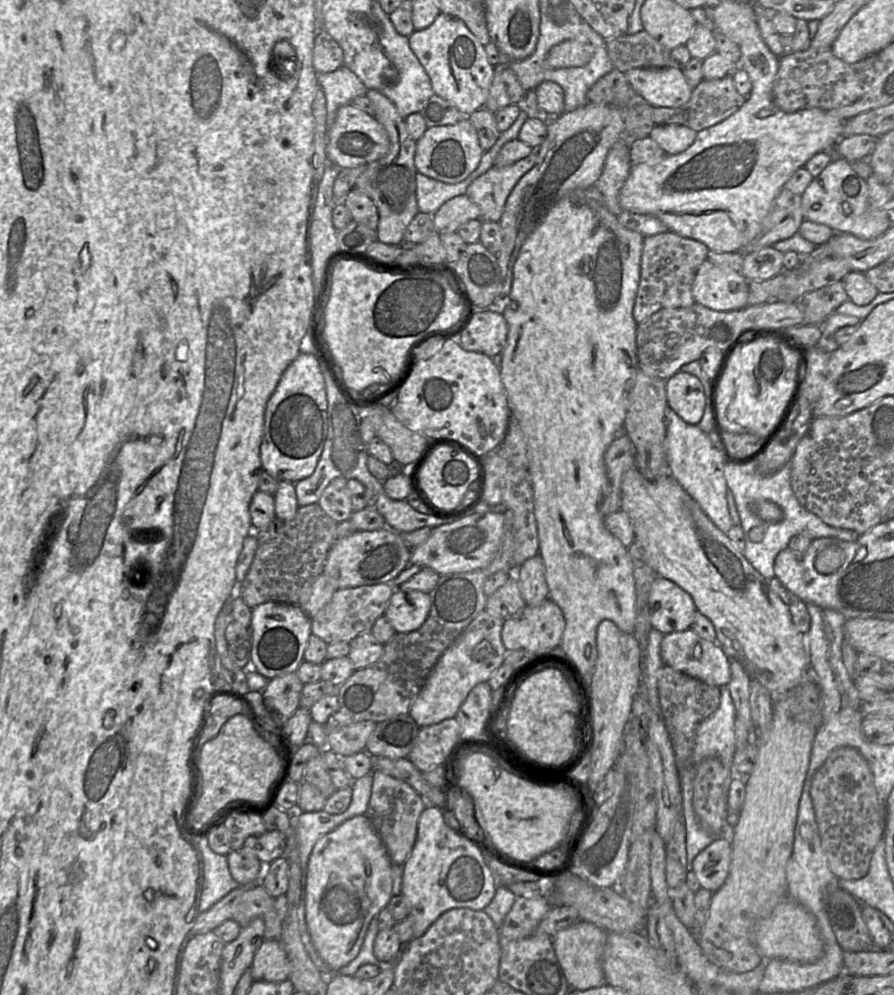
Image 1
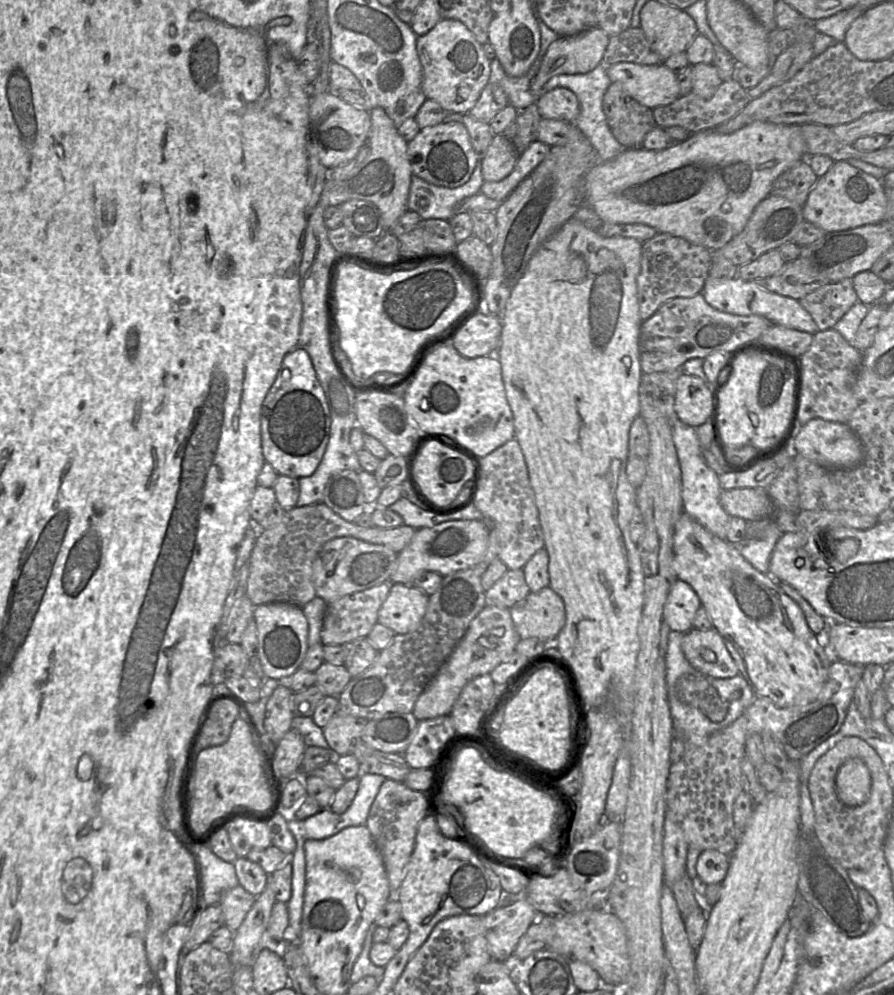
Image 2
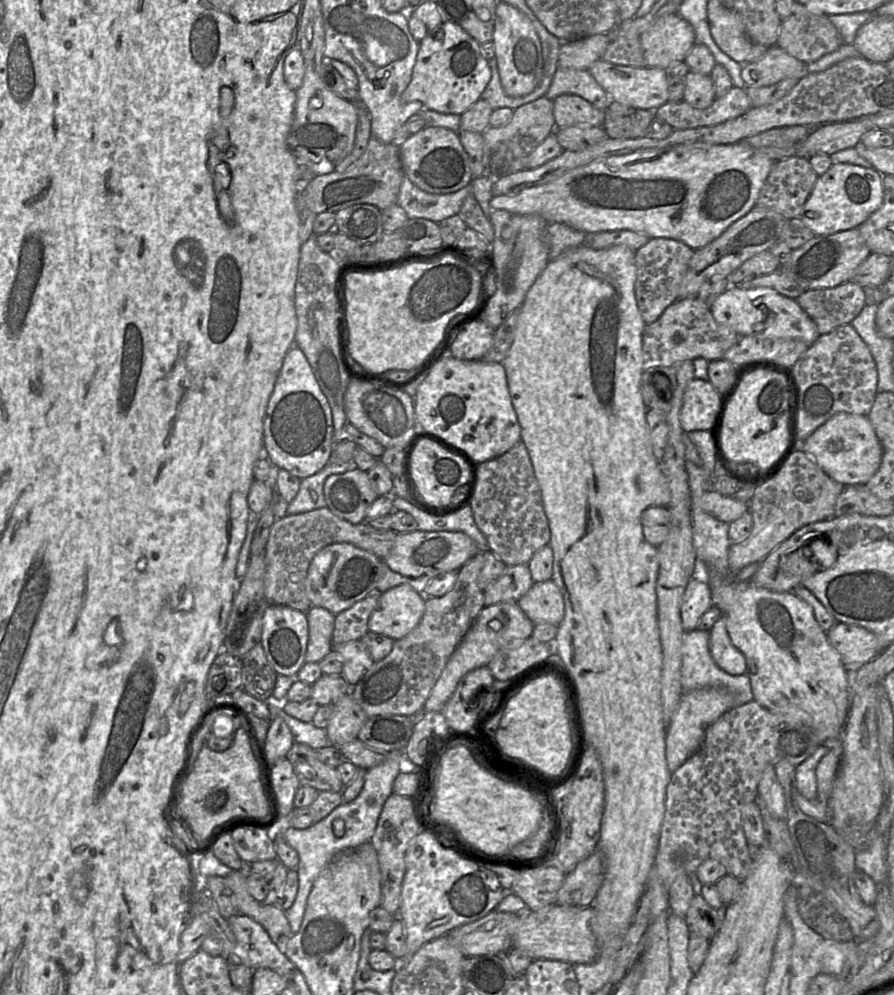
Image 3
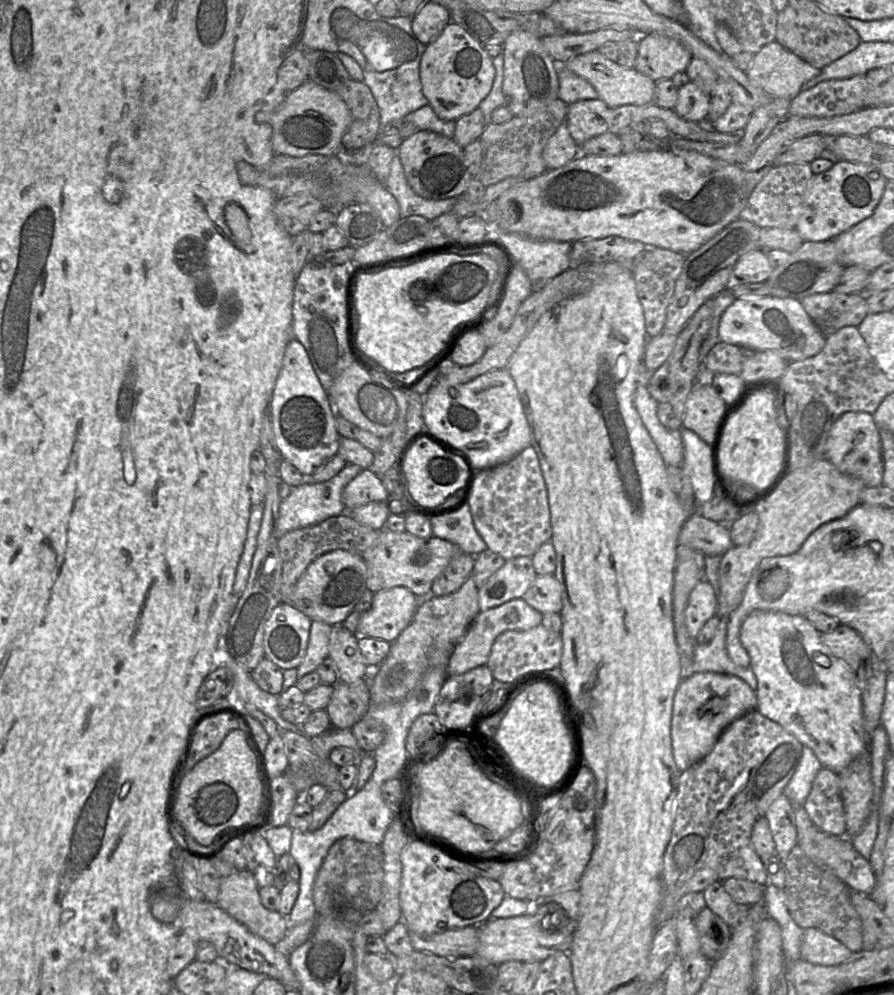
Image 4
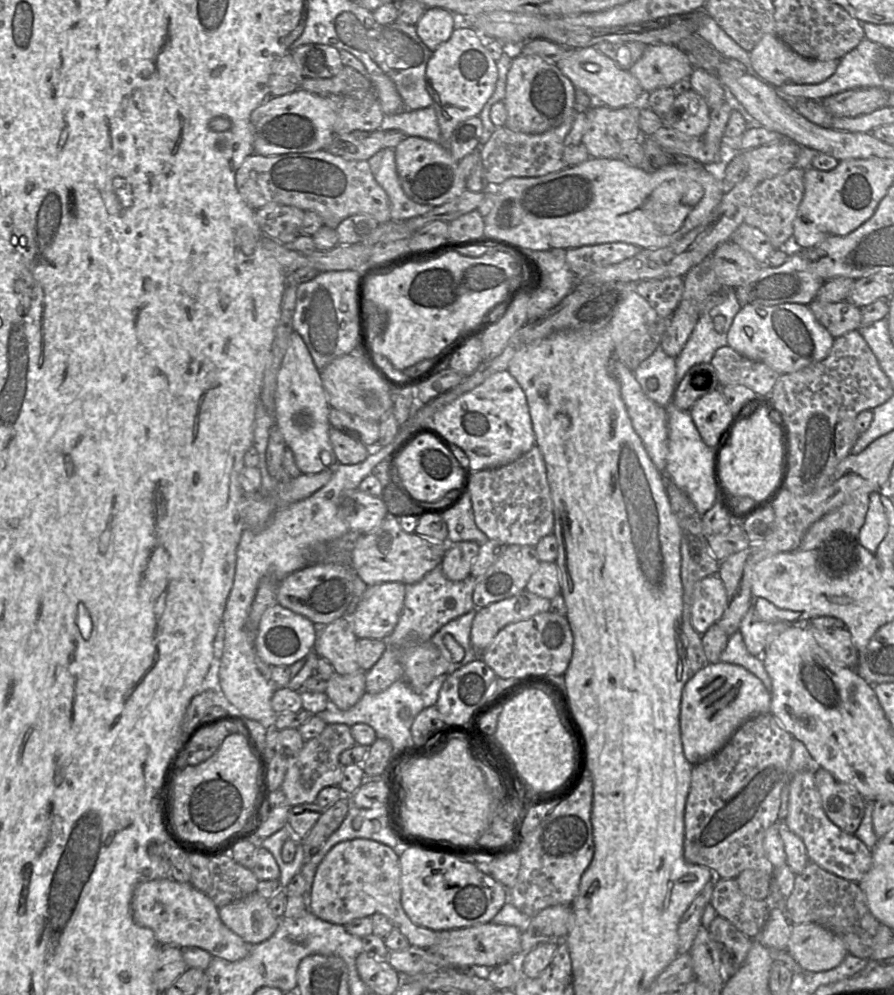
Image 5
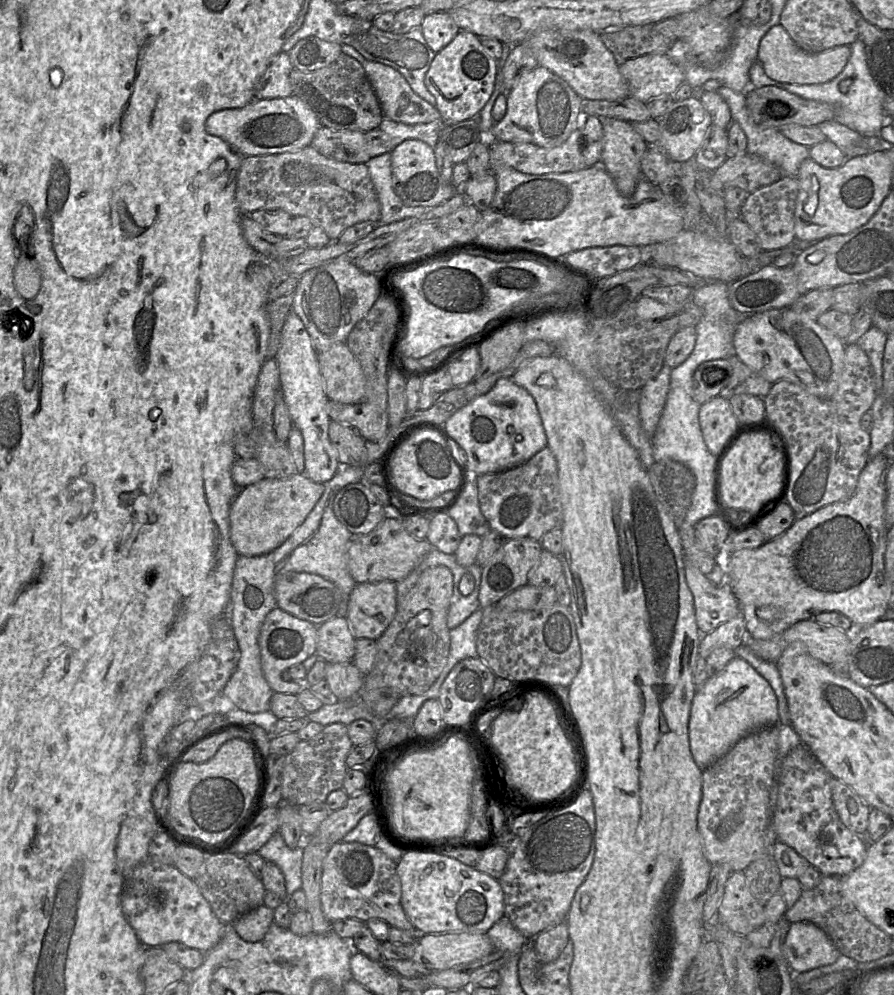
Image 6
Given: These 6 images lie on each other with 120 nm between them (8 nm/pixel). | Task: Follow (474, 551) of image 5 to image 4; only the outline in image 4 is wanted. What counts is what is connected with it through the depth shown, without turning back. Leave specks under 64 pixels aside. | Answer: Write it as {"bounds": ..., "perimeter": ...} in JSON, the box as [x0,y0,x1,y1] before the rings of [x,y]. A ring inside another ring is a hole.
{"bounds":[431,553,475,596],"perimeter":[[[457,553],[447,567],[434,580],[431,593],[433,596],[446,596],[457,591],[471,576],[475,556]]]}

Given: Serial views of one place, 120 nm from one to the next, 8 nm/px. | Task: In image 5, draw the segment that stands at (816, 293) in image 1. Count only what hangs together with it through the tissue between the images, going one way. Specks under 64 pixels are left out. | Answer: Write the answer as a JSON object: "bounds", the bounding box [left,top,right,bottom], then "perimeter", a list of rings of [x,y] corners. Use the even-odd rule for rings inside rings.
{"bounds":[808,299,861,338],"perimeter":[[[814,299],[808,307],[834,338],[860,328],[861,308],[849,300],[831,303]]]}

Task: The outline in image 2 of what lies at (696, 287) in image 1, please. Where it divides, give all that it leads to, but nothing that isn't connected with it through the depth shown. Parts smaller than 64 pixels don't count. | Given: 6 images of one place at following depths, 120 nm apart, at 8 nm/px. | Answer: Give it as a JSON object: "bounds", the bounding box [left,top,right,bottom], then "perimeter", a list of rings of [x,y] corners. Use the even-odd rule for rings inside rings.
{"bounds":[702,277,818,334],"perimeter":[[[707,277],[702,295],[706,302],[715,309],[736,315],[761,315],[773,324],[815,334],[818,330],[811,315],[802,307],[799,300],[770,292],[753,281],[746,281],[739,277],[721,280]]]}

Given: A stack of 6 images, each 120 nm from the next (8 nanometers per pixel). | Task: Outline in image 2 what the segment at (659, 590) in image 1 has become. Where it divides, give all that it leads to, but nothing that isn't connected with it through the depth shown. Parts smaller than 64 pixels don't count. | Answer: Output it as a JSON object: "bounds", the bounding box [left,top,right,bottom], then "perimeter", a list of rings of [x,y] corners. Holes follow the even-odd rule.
{"bounds":[663,580,701,633],"perimeter":[[[677,580],[671,586],[663,609],[663,620],[672,631],[686,633],[693,629],[693,621],[701,601],[693,588]]]}

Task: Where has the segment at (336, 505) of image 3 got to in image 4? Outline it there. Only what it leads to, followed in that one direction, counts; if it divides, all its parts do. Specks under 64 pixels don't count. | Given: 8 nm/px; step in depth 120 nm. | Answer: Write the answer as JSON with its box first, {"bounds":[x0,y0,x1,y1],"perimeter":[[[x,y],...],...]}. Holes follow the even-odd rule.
{"bounds":[342,469,388,512],"perimeter":[[[363,469],[342,492],[342,502],[347,512],[370,502],[386,502],[388,497],[379,476],[369,469]]]}

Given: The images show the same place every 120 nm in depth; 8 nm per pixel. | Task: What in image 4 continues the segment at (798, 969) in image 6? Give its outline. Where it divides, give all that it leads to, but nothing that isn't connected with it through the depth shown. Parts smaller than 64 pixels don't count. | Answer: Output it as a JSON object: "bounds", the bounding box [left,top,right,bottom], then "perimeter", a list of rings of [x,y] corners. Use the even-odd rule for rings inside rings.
{"bounds":[801,928,854,966],"perimeter":[[[805,928],[801,957],[812,964],[834,966],[851,960],[854,953],[836,938],[817,928]]]}

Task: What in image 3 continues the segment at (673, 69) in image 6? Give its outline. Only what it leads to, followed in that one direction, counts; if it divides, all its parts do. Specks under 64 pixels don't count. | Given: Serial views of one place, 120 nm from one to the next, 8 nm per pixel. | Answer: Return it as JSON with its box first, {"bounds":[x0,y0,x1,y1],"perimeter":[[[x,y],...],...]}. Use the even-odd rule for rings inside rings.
{"bounds":[639,12,696,69],"perimeter":[[[678,12],[657,18],[639,39],[646,67],[661,69],[684,61],[696,43],[693,27]]]}

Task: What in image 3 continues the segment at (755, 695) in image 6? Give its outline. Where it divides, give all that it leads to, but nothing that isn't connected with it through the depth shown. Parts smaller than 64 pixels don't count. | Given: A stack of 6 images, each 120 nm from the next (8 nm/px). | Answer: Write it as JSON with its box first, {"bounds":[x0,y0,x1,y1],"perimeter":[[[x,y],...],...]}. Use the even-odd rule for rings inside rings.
{"bounds":[666,688,735,773],"perimeter":[[[705,688],[683,693],[666,733],[666,761],[671,773],[700,748],[706,729],[733,708],[735,708],[733,694],[724,688]]]}

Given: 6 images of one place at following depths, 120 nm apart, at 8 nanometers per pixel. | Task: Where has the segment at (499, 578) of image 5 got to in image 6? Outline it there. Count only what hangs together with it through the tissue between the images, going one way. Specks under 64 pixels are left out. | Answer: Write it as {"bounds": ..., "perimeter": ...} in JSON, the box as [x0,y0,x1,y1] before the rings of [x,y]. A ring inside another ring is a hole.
{"bounds":[478,537,542,609],"perimeter":[[[523,537],[507,539],[482,567],[478,600],[481,609],[496,604],[501,598],[528,583],[531,571],[538,563],[542,546],[540,541]]]}

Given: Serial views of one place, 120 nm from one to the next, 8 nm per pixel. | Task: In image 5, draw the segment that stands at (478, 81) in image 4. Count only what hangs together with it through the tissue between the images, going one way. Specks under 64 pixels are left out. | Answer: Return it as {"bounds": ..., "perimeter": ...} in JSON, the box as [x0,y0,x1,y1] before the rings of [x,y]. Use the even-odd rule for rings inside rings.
{"bounds":[426,21,498,150],"perimeter":[[[459,21],[451,37],[433,51],[427,63],[426,89],[436,112],[442,138],[440,144],[447,150],[456,125],[479,116],[495,90],[498,76],[496,61],[484,47],[483,41],[483,37],[473,27]]]}

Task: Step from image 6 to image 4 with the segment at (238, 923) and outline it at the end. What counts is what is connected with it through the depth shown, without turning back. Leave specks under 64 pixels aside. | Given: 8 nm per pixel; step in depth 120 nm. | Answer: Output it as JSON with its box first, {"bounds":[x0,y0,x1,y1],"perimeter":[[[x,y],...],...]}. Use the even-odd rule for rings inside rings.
{"bounds":[215,869,289,945],"perimeter":[[[248,869],[237,870],[235,873],[221,878],[220,891],[215,904],[244,925],[250,932],[263,938],[271,945],[280,942],[289,928],[287,917],[278,911],[268,910],[262,905],[254,874]]]}

